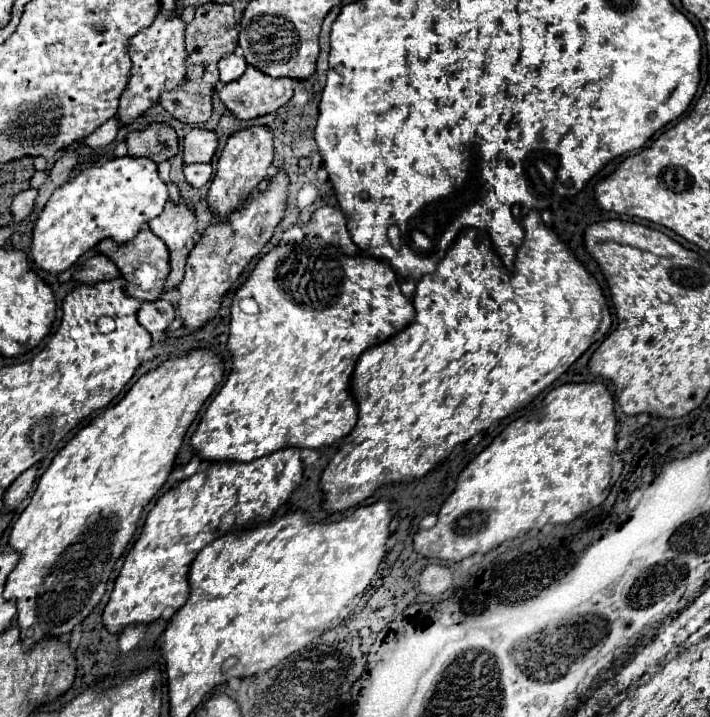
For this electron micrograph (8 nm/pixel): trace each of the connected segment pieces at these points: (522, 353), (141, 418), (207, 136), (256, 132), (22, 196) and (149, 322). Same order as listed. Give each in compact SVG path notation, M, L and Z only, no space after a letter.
M536 210L528 212L528 216L524 218L524 234L526 236L524 236L522 246L518 248L514 272L508 272L504 268L502 260L498 258L488 232L484 232L480 228L464 228L458 234L458 238L454 240L454 244L448 248L446 256L438 262L436 272L426 274L418 280L416 292L412 296L414 308L416 308L414 320L402 332L394 334L380 346L368 348L358 358L358 364L356 364L356 370L352 376L352 392L358 402L358 422L356 422L354 430L344 438L340 450L336 452L336 456L330 460L328 468L322 474L322 490L324 490L324 498L326 498L326 504L324 504L326 510L340 512L340 510L356 506L358 502L368 498L376 488L380 488L384 484L422 478L436 466L436 462L444 460L454 450L456 444L470 440L474 434L486 430L492 422L498 422L498 420L506 418L508 414L514 414L516 410L524 408L528 402L532 402L546 386L550 386L560 374L564 374L594 342L598 342L600 338L606 336L606 332L612 326L612 316L610 316L610 308L608 308L608 300L604 296L602 284L586 270L586 266L578 260L578 256L572 252L572 248L568 248L568 244L556 234L556 230L548 228L542 222L540 212L536 212Z
M192 348L180 356L170 356L140 376L116 406L104 408L100 416L90 420L54 456L52 464L40 476L30 504L18 516L10 532L10 546L18 550L22 558L6 580L4 598L16 600L20 636L28 648L36 644L36 640L70 634L100 602L116 560L136 532L144 506L166 482L186 430L222 376L224 360L214 348Z
M190 130L184 140L184 164L210 162L218 146L218 138L212 130Z
M268 126L242 128L236 134L232 134L222 150L216 176L208 190L208 204L212 212L222 218L228 216L234 208L238 208L250 196L250 192L254 192L256 184L266 178L272 160L274 160L274 134Z
M28 188L24 192L20 192L14 202L12 202L12 214L14 214L14 222L22 222L24 218L28 218L34 210L34 202L36 202L38 190L36 188Z
M154 300L154 302L142 302L140 310L138 310L138 322L150 332L150 334L156 334L156 332L164 332L172 320L176 316L176 310L170 302L166 300Z

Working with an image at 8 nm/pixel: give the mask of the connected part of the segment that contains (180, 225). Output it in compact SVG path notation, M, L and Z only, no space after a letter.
M168 202L164 212L148 222L150 230L164 240L170 254L171 271L165 280L164 292L176 288L184 276L184 262L194 246L196 218L190 204Z

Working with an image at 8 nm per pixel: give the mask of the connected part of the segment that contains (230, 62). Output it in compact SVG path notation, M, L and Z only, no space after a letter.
M228 54L228 56L224 56L224 60L220 60L220 64L218 64L220 80L226 84L226 82L230 82L230 80L240 78L240 76L244 74L246 66L248 66L246 60L244 60L242 56L238 56L238 54Z

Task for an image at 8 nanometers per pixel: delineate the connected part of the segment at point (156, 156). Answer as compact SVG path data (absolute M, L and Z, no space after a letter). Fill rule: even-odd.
M152 122L144 130L130 132L126 136L128 156L146 156L154 162L162 162L172 158L178 152L178 136L176 130L168 124Z

